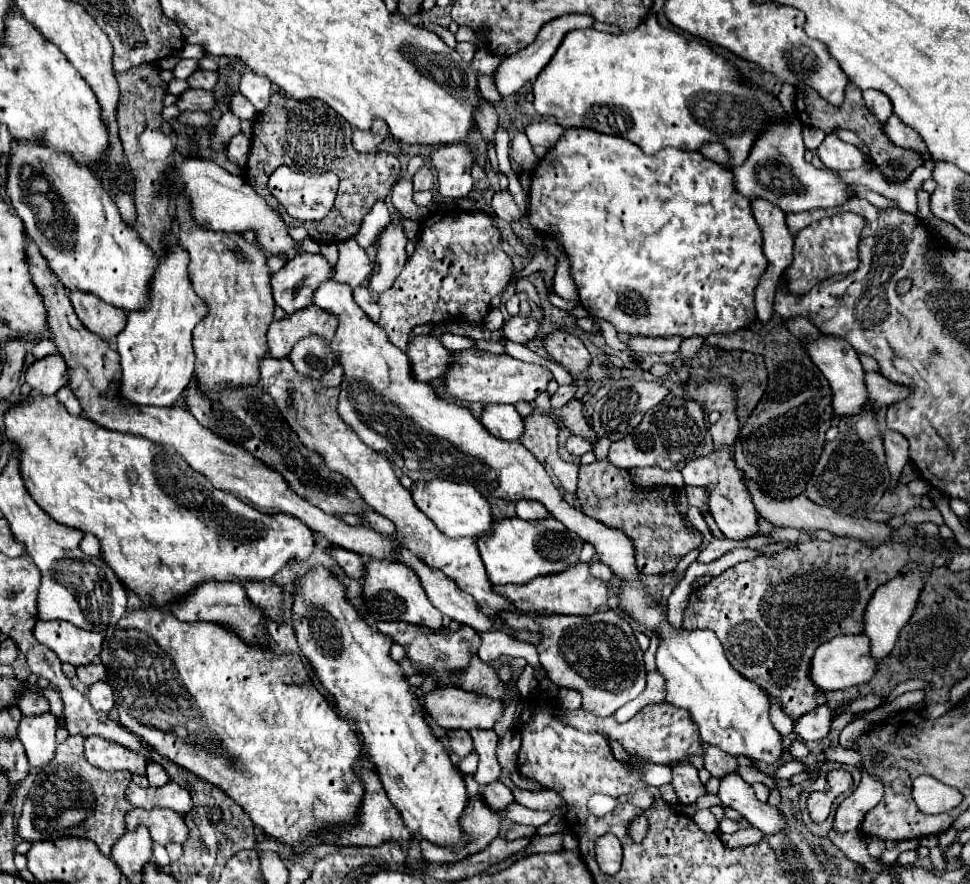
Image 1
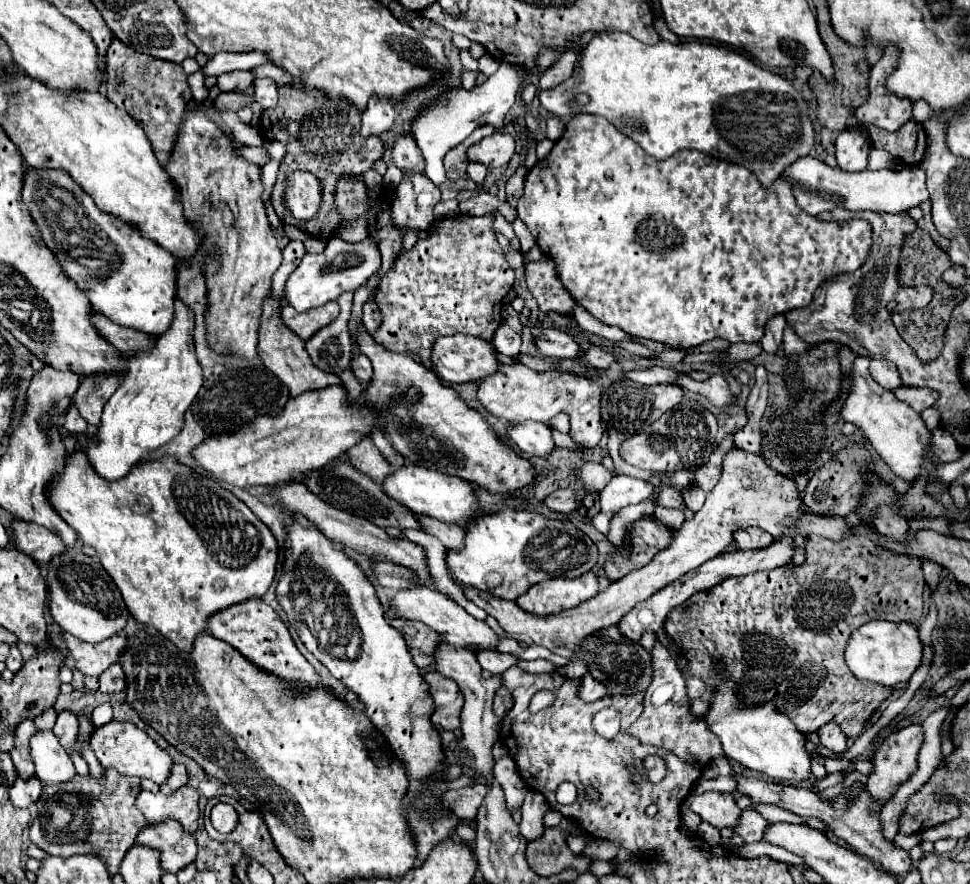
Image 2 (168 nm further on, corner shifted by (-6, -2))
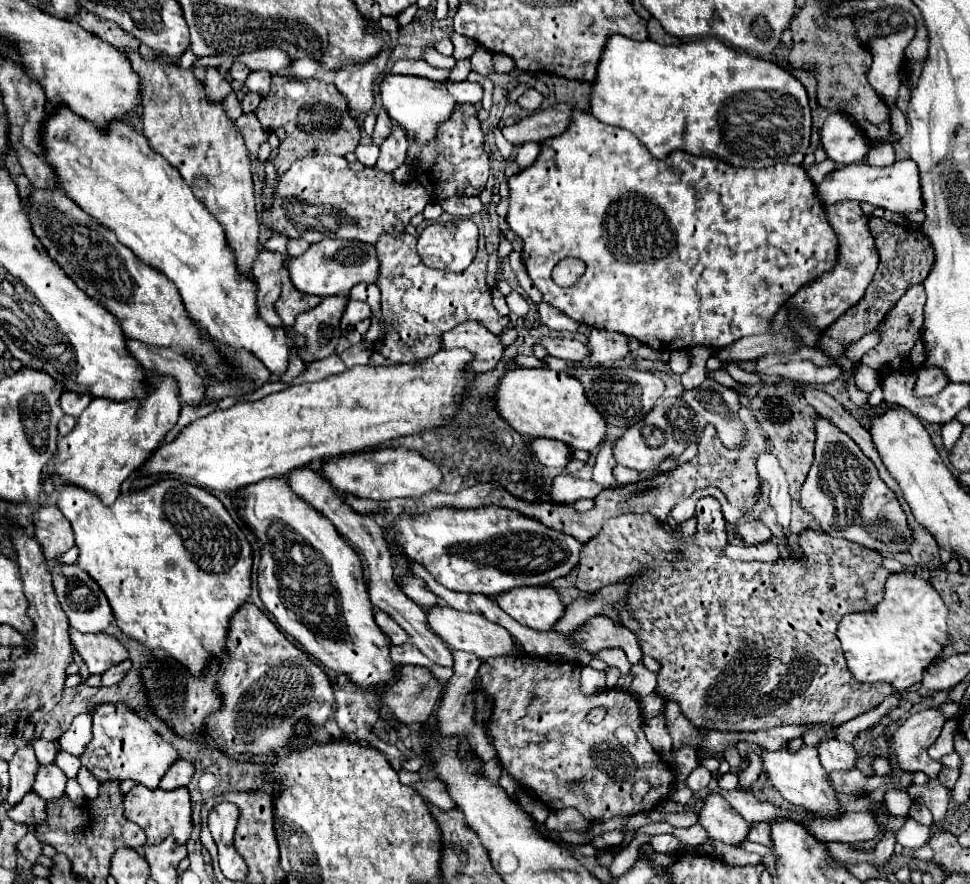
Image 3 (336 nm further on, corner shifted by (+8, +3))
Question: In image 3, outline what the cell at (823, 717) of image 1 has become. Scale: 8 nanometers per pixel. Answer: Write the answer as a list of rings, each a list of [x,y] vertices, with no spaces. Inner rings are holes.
[[[824,740],[816,746],[820,754],[820,764],[824,766],[826,772],[832,770],[848,770],[856,762],[856,750],[850,744],[838,742],[838,740]]]

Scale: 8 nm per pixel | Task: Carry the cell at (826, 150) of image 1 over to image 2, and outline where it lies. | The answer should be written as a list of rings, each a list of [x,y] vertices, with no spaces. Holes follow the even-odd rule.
[[[846,129],[836,139],[836,161],[842,171],[862,171],[868,165],[872,139],[862,129]]]

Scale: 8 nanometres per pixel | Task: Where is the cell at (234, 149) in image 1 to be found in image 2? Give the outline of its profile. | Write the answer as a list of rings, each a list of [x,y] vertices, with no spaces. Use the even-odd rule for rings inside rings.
[[[222,111],[220,115],[224,115],[224,121],[228,123],[228,127],[230,127],[232,137],[234,137],[236,143],[248,145],[248,147],[250,145],[264,145],[266,143],[264,135],[258,129],[254,129],[252,125],[242,123],[234,111]]]

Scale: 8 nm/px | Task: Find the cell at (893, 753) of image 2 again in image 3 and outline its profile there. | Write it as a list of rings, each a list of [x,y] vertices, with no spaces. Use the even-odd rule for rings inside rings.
[[[936,710],[912,714],[888,738],[888,750],[896,758],[902,772],[924,772],[928,778],[938,778],[942,764],[928,756],[928,748],[936,742],[946,718]]]

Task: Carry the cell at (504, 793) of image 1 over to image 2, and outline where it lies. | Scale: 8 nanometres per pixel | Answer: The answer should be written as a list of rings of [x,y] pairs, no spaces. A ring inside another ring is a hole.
[[[476,781],[470,787],[444,791],[440,795],[440,801],[460,819],[476,819],[476,813],[478,813],[478,807],[482,805],[484,795],[486,795],[486,785],[482,781]]]

